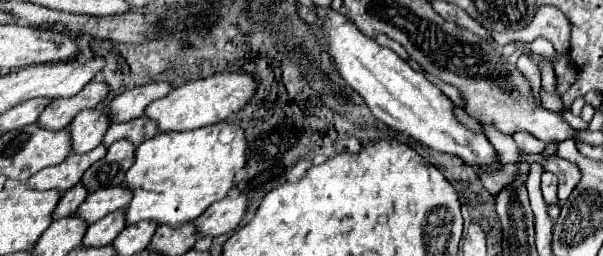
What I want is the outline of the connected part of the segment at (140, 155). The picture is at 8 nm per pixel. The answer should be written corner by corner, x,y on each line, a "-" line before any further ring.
217,123
183,133
157,133
135,149
135,163
125,173
125,187
133,193
125,209
127,225
153,221
181,227
193,223
211,203
225,199
235,173
245,165
245,135
235,123

